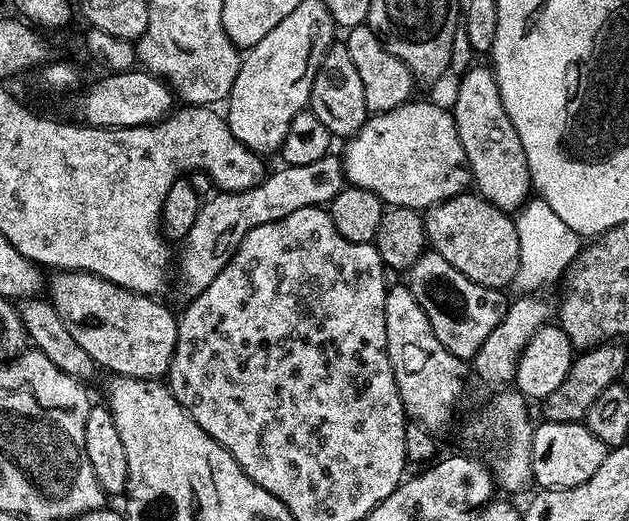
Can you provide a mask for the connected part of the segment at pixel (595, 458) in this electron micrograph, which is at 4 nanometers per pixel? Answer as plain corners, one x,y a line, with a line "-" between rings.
544,421
532,430
532,480
540,489
569,489
586,483
598,467
606,446
583,423

